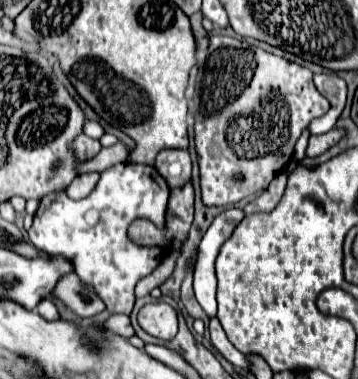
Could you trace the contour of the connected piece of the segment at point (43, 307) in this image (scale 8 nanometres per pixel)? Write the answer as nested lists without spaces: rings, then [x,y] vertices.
[[[51,298],[41,300],[41,304],[37,304],[37,312],[39,312],[43,318],[47,318],[47,320],[57,320],[57,318],[59,318],[57,306],[51,302]]]

